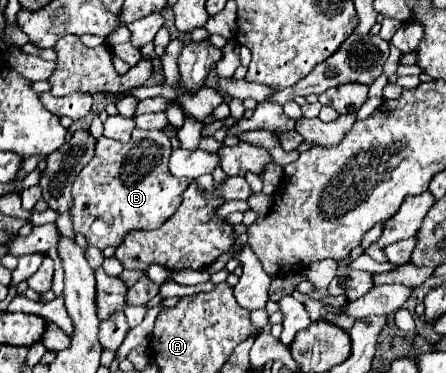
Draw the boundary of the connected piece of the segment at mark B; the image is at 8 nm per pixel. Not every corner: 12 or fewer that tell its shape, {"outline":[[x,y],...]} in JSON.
{"outline":[[164,131],[96,141],[72,185],[88,245],[156,229],[188,179],[168,169]]}

